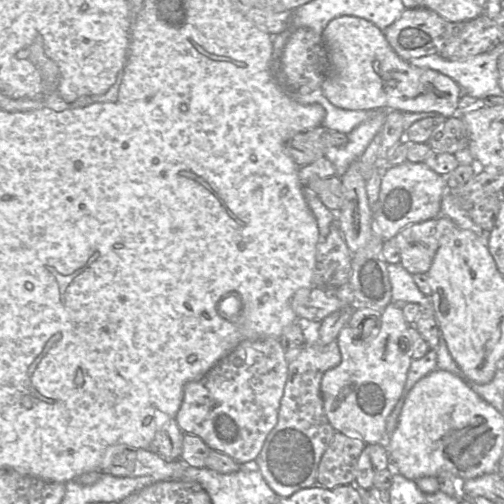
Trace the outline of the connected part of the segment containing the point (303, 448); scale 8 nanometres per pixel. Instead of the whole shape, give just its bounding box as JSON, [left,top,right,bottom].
[255,326,341,498]

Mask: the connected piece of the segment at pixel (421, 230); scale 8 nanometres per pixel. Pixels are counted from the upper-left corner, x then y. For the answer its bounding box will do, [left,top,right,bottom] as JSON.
[394,215,458,275]

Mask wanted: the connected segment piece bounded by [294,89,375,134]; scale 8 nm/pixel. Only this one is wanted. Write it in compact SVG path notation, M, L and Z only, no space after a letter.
M317 89L310 93L294 91L301 95L315 98L316 102L310 104L320 104L324 108L325 118L321 126L327 130L349 134L375 113L374 110L346 110L338 108L323 95L322 89Z

